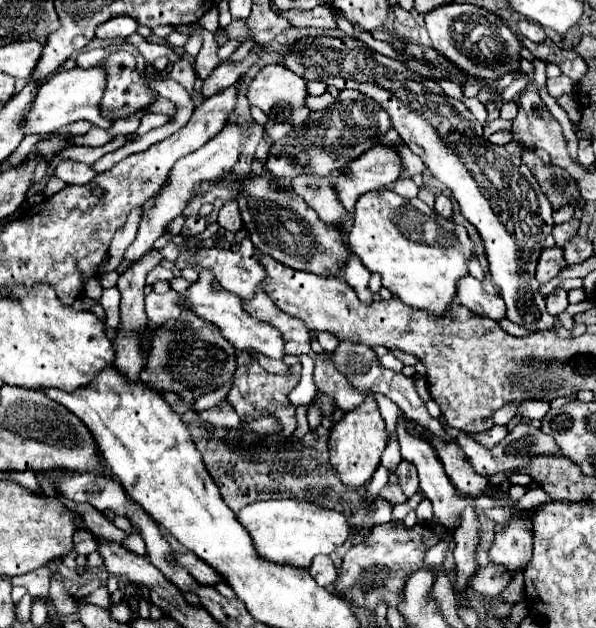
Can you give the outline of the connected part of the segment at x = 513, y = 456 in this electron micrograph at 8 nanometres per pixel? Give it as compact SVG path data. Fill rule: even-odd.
M518 423L494 449L482 447L478 441L474 441L468 435L460 435L458 437L458 447L466 453L466 457L472 463L472 467L482 477L490 477L494 473L512 473L512 471L528 465L528 461L534 455L538 455L538 453L544 453L544 455L560 455L560 449L556 449L556 441L552 441L552 437L548 437L546 433L542 433L538 427L532 427L530 423Z

